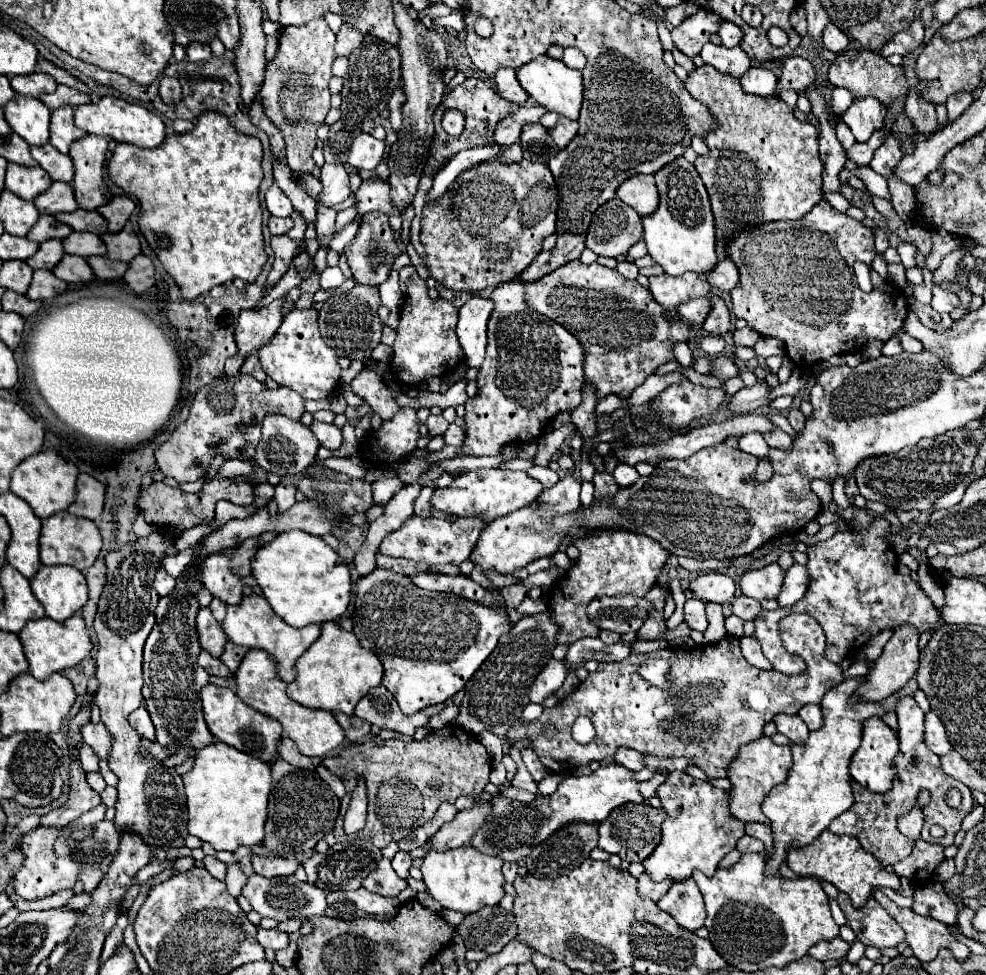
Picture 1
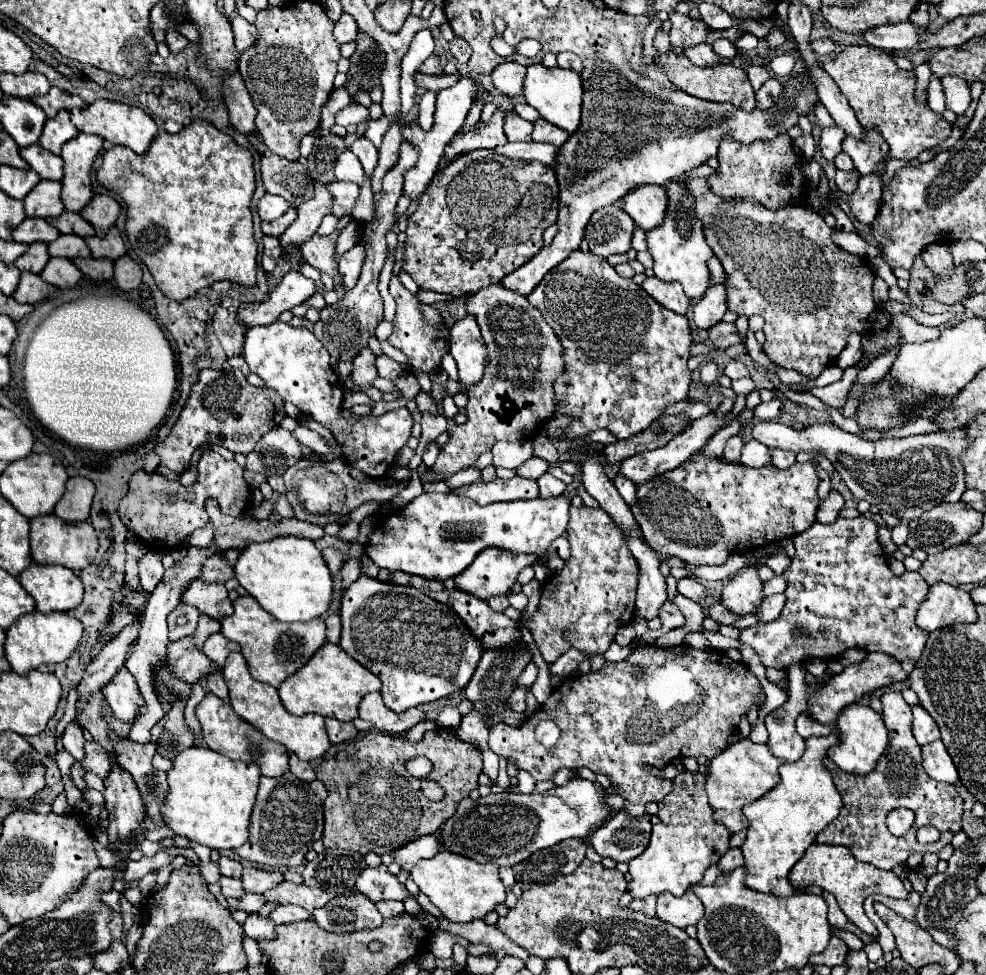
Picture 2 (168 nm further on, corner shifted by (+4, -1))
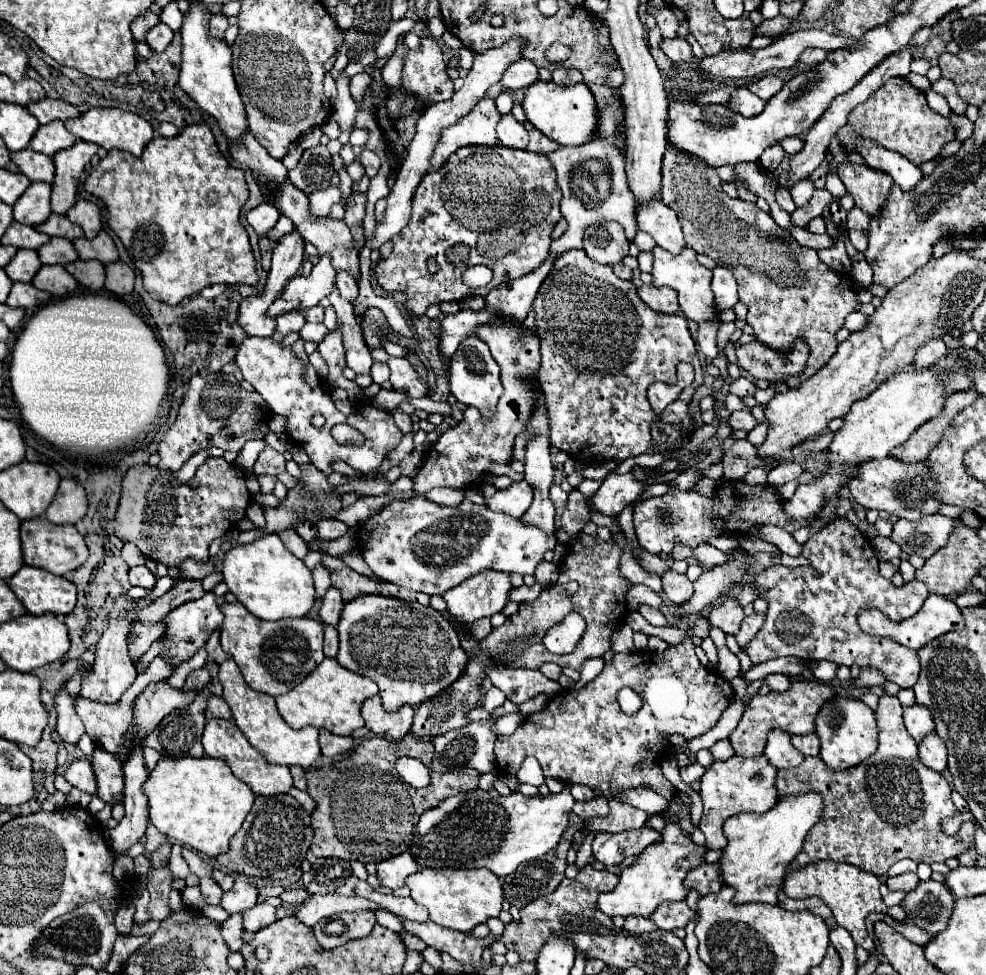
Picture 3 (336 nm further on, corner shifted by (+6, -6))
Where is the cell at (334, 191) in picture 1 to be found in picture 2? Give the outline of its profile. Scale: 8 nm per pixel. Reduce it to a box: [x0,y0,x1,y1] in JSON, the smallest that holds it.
[280,181,334,247]

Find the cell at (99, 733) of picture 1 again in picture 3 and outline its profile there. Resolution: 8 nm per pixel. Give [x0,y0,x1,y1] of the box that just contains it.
[64,760,96,794]

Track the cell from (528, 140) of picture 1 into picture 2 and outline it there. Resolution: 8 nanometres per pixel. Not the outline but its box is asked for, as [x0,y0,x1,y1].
[504,111,534,143]

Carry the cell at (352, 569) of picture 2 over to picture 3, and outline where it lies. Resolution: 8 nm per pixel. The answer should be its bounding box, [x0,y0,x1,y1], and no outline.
[318,588,342,626]

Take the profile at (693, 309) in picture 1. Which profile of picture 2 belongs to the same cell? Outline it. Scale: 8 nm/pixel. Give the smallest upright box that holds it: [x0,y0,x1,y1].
[692,285,726,329]

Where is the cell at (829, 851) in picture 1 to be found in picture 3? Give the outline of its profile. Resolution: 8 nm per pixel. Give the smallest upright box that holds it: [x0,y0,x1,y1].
[784,862,906,952]

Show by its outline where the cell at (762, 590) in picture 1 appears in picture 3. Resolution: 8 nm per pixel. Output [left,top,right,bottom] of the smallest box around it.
[708,598,744,636]

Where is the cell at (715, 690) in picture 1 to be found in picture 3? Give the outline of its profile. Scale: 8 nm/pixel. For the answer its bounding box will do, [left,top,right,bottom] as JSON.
[494,636,732,834]

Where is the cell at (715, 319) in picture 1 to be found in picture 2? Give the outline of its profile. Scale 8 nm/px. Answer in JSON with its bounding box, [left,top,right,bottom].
[708,321,742,349]

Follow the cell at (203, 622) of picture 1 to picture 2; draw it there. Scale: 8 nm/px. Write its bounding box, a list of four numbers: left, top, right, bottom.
[168,635,220,685]

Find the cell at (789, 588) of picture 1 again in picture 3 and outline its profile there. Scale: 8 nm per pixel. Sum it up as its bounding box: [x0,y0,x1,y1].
[736,614,764,650]

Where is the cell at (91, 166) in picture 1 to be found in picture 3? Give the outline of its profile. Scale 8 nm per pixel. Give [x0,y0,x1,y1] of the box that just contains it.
[52,140,98,214]

